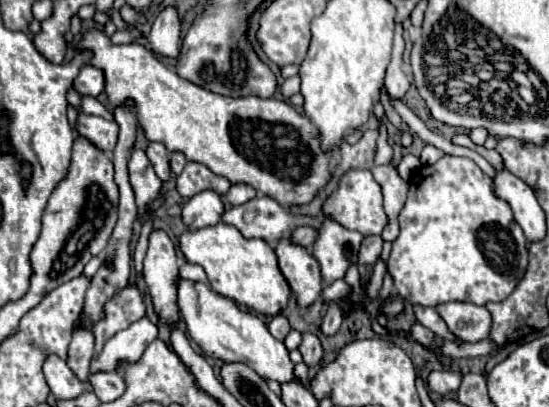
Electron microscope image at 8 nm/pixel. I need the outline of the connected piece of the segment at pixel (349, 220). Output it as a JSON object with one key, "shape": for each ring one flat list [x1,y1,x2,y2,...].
{"shape":[[347,170,339,180,337,190,325,198,321,210,323,210,323,214,333,218,335,222,343,224,347,230,357,230,365,236,381,234,383,228,389,224,387,214,383,210,381,186,375,182,375,178,369,170]]}

